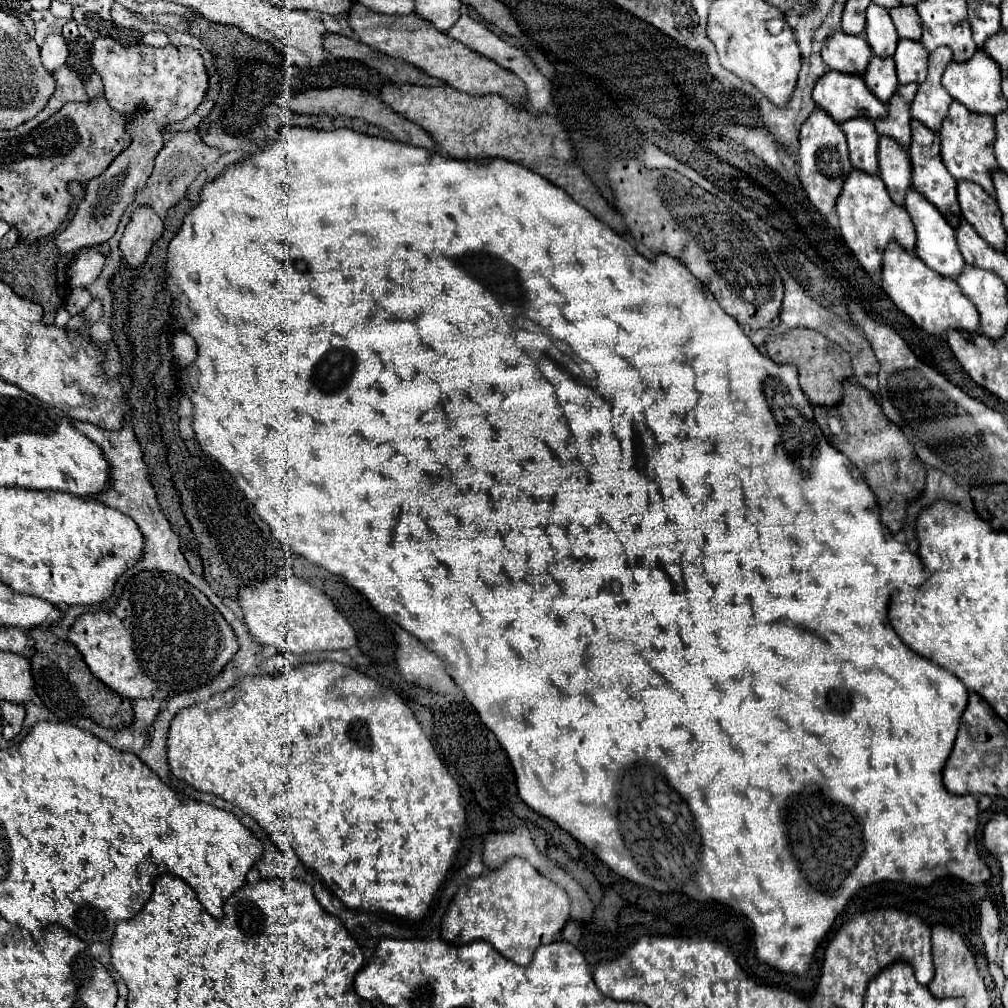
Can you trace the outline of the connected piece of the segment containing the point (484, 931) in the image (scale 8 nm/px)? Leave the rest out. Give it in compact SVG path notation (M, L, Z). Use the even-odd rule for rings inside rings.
M509 859L497 873L489 871L461 885L443 917L441 939L451 945L465 945L475 939L491 941L503 957L517 965L529 965L535 949L541 943L553 943L563 931L569 905L567 893L559 885L539 875L525 859Z

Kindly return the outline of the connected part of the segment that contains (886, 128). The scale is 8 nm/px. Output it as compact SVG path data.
M907 83L899 85L891 101L887 103L887 119L877 119L875 129L879 135L893 137L901 145L909 147L911 143L911 115L909 107L915 99L917 93L917 83Z

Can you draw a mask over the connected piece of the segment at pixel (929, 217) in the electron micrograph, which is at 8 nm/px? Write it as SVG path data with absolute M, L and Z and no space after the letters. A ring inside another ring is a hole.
M909 187L907 195L905 195L905 209L909 211L909 215L911 215L913 223L915 223L915 231L917 231L915 253L921 257L921 261L923 261L927 267L931 267L933 271L937 271L939 275L955 279L955 277L961 273L965 261L963 261L963 255L959 253L953 227L951 227L951 225L945 221L945 217L935 209L935 205L929 203L927 199L923 199L923 195L919 195L913 187Z

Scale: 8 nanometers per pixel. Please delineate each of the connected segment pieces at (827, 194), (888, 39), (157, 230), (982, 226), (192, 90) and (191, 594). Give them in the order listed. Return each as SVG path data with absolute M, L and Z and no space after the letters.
M815 109L807 121L801 125L801 145L799 145L799 177L805 185L809 201L823 213L831 213L835 209L835 201L841 193L843 181L851 171L849 151L845 143L845 135L839 125L823 109Z
M871 3L867 7L867 25L865 25L865 37L871 45L873 53L879 57L893 57L897 49L899 35L895 31L895 25L891 23L889 11Z
M151 207L137 209L121 237L121 251L129 267L137 269L145 263L153 243L163 235L163 221Z
M957 183L957 201L961 205L963 217L973 225L973 229L997 251L1005 249L1007 231L1001 223L1001 213L997 201L987 195L975 183Z
M107 37L95 41L91 65L103 79L103 89L109 105L125 117L131 143L99 177L87 185L85 199L79 203L71 223L55 235L57 249L61 253L87 249L105 243L115 235L127 205L135 201L135 193L143 189L151 177L155 157L163 147L163 133L167 125L187 119L203 103L209 89L203 57L197 49L191 47L123 47L115 39Z
M143 571L135 575L133 581L125 585L113 611L81 615L71 627L69 641L81 651L91 673L127 699L167 699L199 689L211 683L239 651L237 637L217 607L185 579L161 571Z

